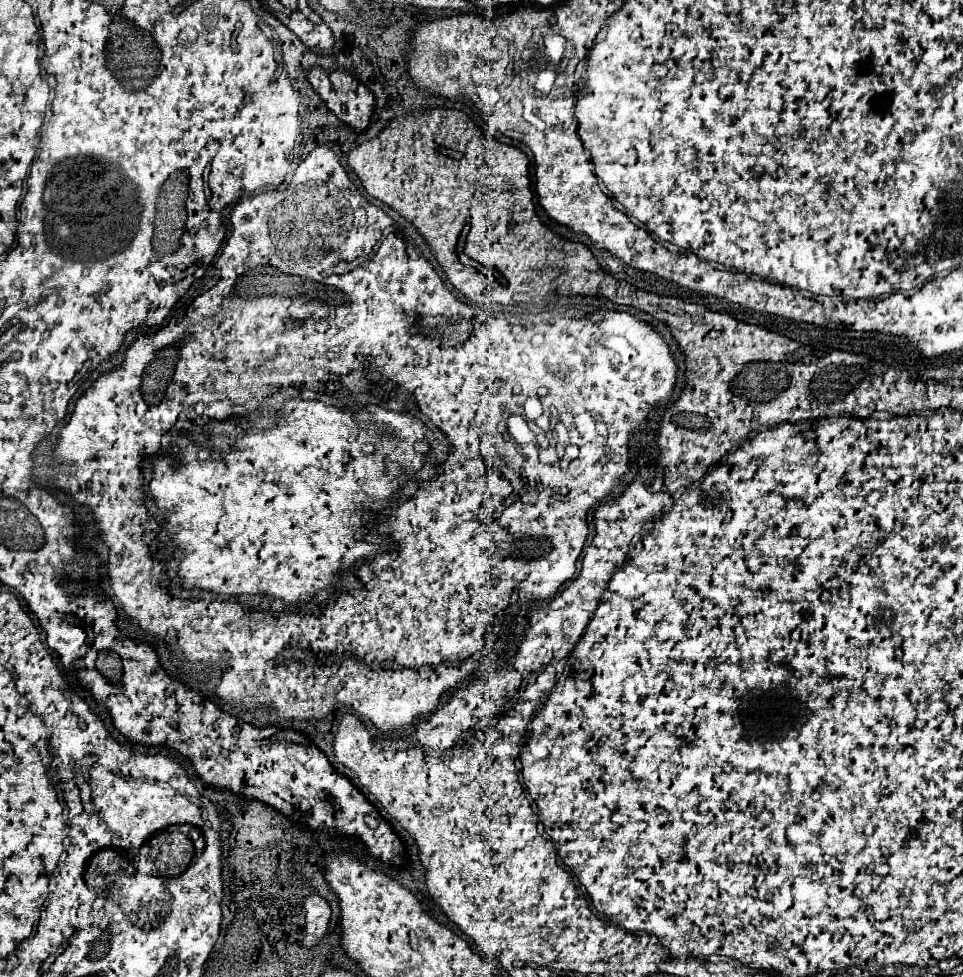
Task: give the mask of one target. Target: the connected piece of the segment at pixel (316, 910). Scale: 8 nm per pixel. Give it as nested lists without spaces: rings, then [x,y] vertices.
[[[317,894],[305,896],[303,908],[307,912],[307,924],[303,930],[301,944],[307,948],[315,948],[317,942],[321,942],[321,938],[325,938],[325,934],[327,934],[329,920],[331,920],[331,908],[329,908],[327,900]]]

